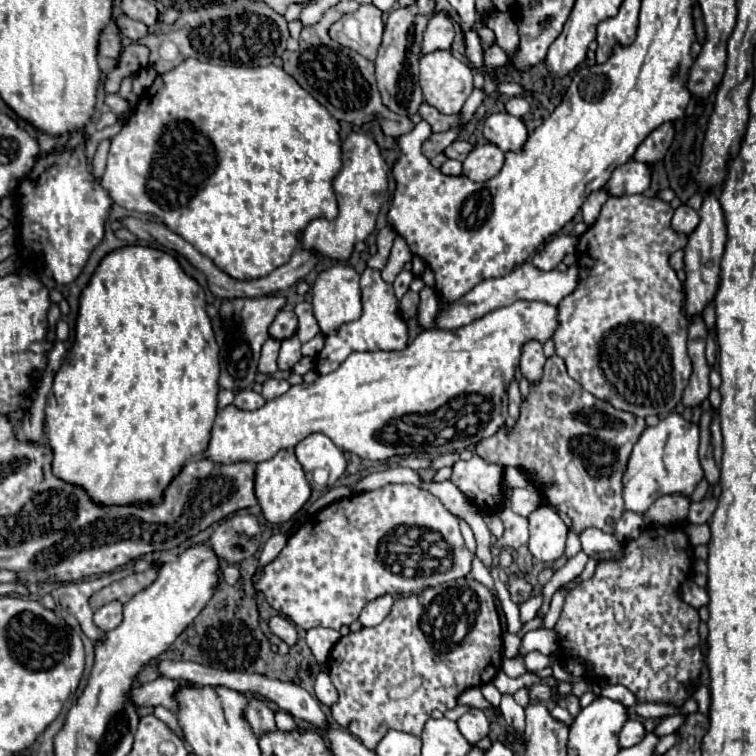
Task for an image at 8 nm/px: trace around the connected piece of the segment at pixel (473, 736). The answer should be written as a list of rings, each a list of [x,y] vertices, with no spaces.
[[[470,709],[458,719],[458,729],[470,745],[476,745],[490,733],[490,719],[480,709]]]

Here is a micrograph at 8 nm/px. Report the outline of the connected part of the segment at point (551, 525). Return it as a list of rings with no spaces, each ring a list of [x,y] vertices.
[[[540,505],[528,517],[528,549],[530,553],[544,563],[552,563],[564,555],[568,527],[562,517],[548,505]]]

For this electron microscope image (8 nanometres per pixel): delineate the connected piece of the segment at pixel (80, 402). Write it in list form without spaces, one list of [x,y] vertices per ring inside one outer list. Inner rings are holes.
[[[126,245],[110,251],[108,255],[102,257],[90,283],[84,287],[80,295],[74,343],[62,367],[54,375],[54,385],[48,395],[46,427],[48,427],[48,445],[54,451],[54,463],[52,463],[54,475],[66,479],[68,483],[82,483],[82,487],[86,487],[86,491],[90,491],[94,499],[102,499],[102,503],[134,503],[134,499],[138,499],[138,503],[142,501],[156,503],[162,497],[166,483],[174,479],[180,467],[186,461],[198,457],[208,447],[210,431],[216,419],[216,397],[220,391],[218,375],[220,375],[218,345],[214,339],[210,317],[206,313],[204,289],[190,275],[186,275],[182,265],[166,251],[142,245]]]

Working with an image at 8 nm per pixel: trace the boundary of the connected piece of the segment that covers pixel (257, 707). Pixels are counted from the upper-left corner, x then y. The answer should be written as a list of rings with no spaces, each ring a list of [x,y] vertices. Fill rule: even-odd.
[[[250,699],[248,701],[248,707],[244,711],[246,715],[246,721],[250,723],[250,727],[254,729],[256,737],[258,735],[264,735],[266,731],[274,731],[276,729],[276,723],[274,723],[274,711],[270,707],[266,707],[264,701],[258,701],[258,699]]]

